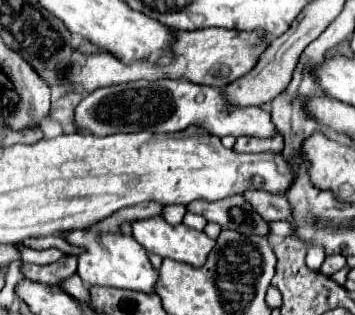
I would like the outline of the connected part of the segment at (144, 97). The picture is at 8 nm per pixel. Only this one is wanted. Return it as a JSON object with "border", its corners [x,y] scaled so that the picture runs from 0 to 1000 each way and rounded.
{"border":[[[451,251],[451,257],[366,257],[315,276],[282,276],[242,302],[214,340],[214,390],[231,416],[259,429],[321,429],[321,422],[496,422],[530,397],[569,397],[580,416],[614,435],[772,435],[783,429],[777,397],[755,352],[732,340],[642,340],[625,314],[625,289],[552,270],[541,257]]]}

